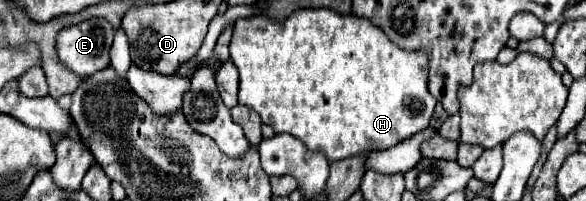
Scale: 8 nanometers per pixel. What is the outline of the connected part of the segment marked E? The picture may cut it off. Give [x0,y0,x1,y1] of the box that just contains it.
[56,19,114,79]

